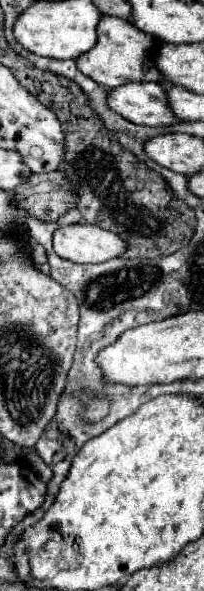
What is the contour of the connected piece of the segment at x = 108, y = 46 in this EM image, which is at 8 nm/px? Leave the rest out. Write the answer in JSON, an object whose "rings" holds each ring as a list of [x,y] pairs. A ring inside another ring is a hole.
{"rings":[[[101,16],[101,22],[97,24],[97,46],[81,58],[77,58],[77,68],[93,78],[97,84],[105,88],[115,88],[127,82],[161,82],[161,74],[157,68],[151,66],[149,54],[155,48],[155,38],[133,28],[129,22],[123,18],[113,18],[113,16]]]}

